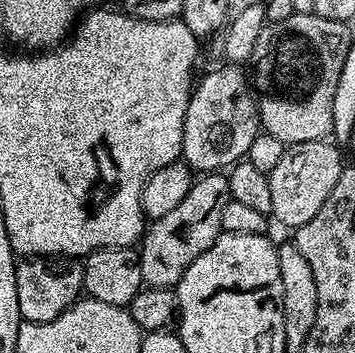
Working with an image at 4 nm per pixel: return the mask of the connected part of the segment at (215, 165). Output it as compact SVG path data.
M223 65L197 81L191 91L188 110L185 111L181 157L191 169L200 174L224 170L238 163L249 153L252 141L260 131L257 101L251 94L247 75L245 78L244 70L239 65Z

